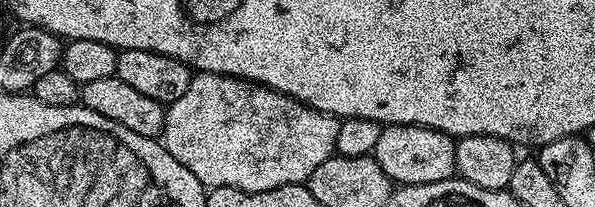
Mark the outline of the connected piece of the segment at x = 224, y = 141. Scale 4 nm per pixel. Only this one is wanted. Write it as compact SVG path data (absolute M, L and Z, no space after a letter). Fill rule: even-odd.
M201 71L192 74L189 89L185 89L185 94L182 97L177 97L177 101L173 101L166 108L163 117L161 142L163 148L181 165L185 165L185 169L189 169L189 173L193 173L193 177L197 177L197 181L201 181L204 187L208 189L213 187L236 187L242 191L268 191L269 189L277 189L281 185L306 184L307 178L313 173L313 169L317 169L317 165L321 165L321 161L325 161L336 154L335 142L337 141L339 125L340 120L336 119L335 116L313 109L285 93L263 86L262 83L253 83L249 79L238 79L232 75L218 75L217 73Z

